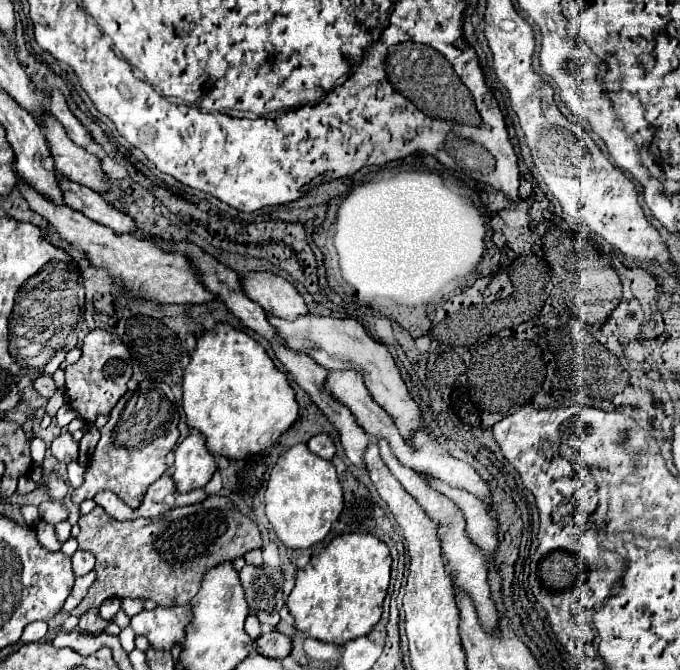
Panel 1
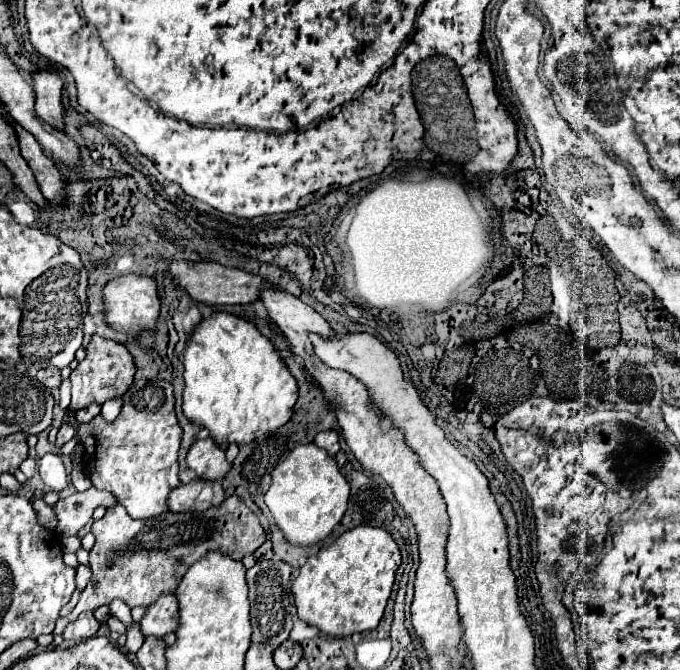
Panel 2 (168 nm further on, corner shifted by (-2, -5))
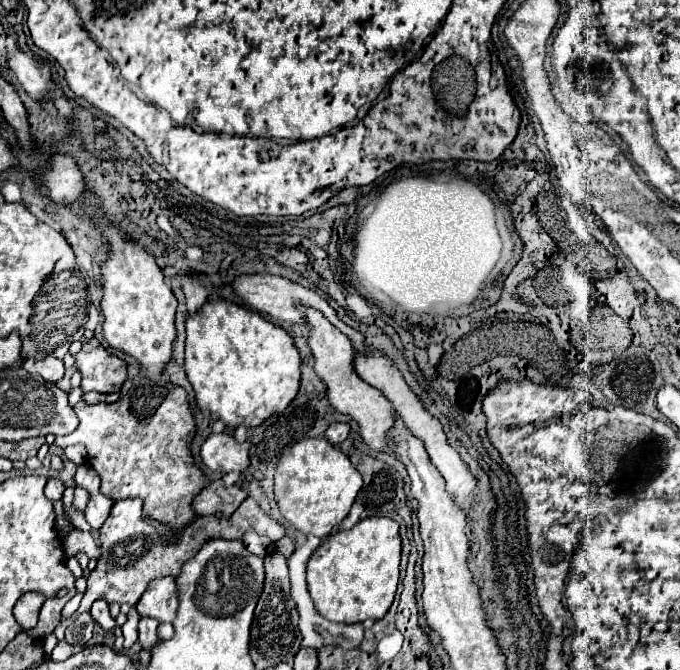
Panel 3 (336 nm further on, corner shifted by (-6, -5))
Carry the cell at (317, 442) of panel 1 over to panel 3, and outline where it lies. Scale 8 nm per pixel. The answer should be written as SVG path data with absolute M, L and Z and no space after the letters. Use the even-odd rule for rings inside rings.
M332 423L332 425L326 429L324 437L326 437L332 445L340 445L340 443L348 437L348 433L350 433L350 425L348 425L348 423Z

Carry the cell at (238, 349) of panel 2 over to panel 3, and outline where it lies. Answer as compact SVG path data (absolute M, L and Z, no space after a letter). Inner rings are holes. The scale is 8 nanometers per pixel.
M218 299L206 301L194 315L186 319L186 375L194 387L198 407L208 407L212 415L218 415L228 427L256 427L270 415L282 413L300 385L300 355L294 347L294 339L274 323L266 321L256 311L250 311L238 303Z

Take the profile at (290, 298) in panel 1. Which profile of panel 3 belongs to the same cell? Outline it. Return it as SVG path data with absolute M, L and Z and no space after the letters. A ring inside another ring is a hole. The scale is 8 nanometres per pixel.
M302 307L302 313L306 315L306 321L312 325L310 335L308 335L308 343L310 343L314 359L316 359L314 369L316 369L316 375L328 385L328 399L330 399L332 407L358 421L360 435L368 443L370 449L388 451L386 431L394 425L394 419L396 419L390 401L378 389L366 385L366 381L360 379L360 375L354 371L356 353L352 349L350 339L346 339L346 335L342 335L320 311Z

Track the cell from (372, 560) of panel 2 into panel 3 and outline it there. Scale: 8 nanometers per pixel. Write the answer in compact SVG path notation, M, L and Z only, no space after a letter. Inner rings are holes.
M366 517L352 529L330 535L308 559L306 571L308 591L318 613L336 623L382 619L396 595L400 551L402 539L398 523L388 517Z

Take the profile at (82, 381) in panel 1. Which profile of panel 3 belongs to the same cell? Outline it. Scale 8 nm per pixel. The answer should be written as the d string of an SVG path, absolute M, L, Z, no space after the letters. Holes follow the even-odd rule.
M94 337L86 341L76 355L78 369L82 371L82 391L116 393L126 381L126 363L108 353Z

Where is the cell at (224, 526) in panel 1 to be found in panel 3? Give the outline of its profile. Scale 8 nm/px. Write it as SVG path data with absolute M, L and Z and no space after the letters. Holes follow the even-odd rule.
M248 497L242 507L238 507L238 511L230 517L230 519L218 519L216 515L212 517L198 517L188 531L182 533L182 539L178 539L178 543L166 543L166 533L162 531L162 527L158 527L158 523L154 523L150 517L142 515L142 501L136 499L118 499L112 505L112 511L108 515L108 519L104 521L102 529L100 529L100 543L102 543L102 557L98 559L96 569L87 577L87 588L82 603L78 607L78 611L68 617L62 619L58 623L58 627L54 629L54 635L58 641L64 639L64 629L74 623L78 619L80 613L90 611L92 603L96 599L106 599L108 603L116 601L116 603L128 603L128 605L136 605L142 591L148 587L148 583L152 579L158 577L166 577L172 575L176 577L178 571L182 569L182 565L194 557L198 553L198 549L210 541L212 537L222 537L222 539L242 539L242 535L248 529L256 529L258 533L270 537L270 541L278 541L286 535L286 529L272 519L270 515L266 515L258 503Z

